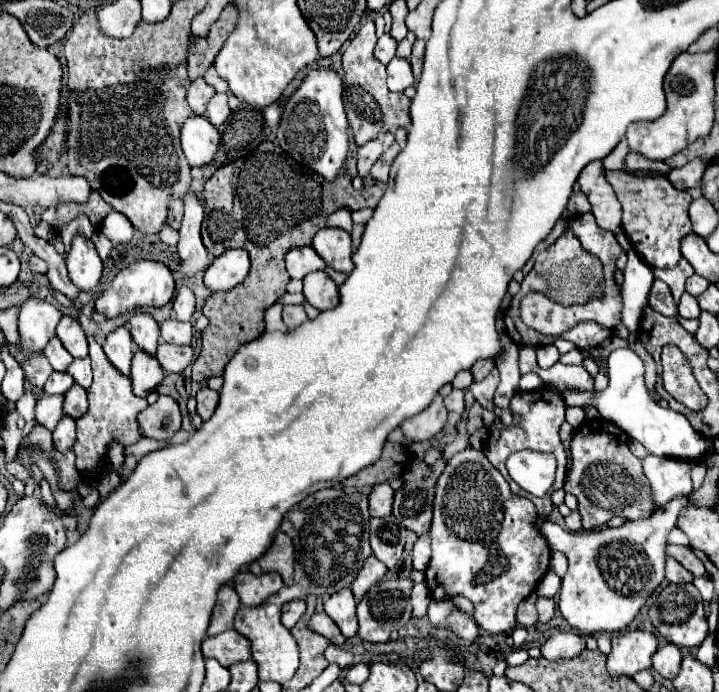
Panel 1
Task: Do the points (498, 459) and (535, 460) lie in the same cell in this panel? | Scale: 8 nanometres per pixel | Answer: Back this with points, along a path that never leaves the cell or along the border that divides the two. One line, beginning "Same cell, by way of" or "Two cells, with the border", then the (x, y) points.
Two cells, with the border (522, 488), (510, 477), (506, 461), (509, 459), (509, 456), (523, 450), (553, 453), (557, 459), (555, 480)

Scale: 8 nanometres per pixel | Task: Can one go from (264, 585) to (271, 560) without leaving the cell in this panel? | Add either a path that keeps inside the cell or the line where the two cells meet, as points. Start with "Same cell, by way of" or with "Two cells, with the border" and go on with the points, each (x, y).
Two cells, with the border (246, 569), (250, 570), (254, 575), (257, 576), (271, 572), (279, 573), (282, 576), (284, 586)

